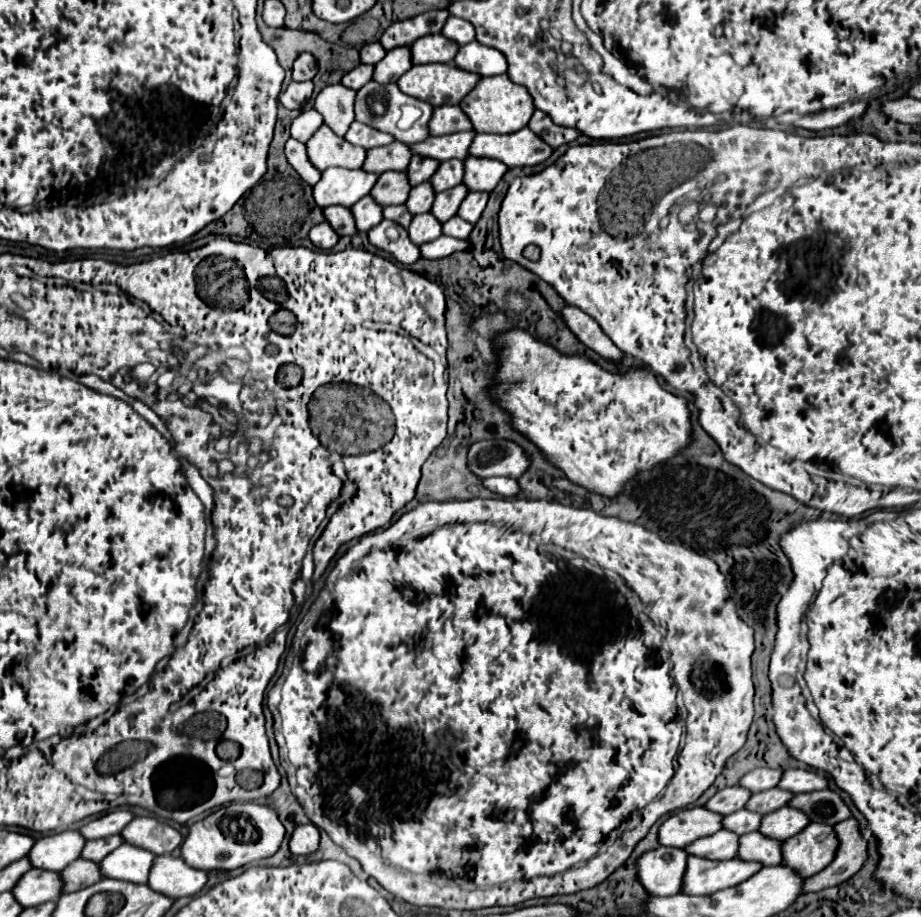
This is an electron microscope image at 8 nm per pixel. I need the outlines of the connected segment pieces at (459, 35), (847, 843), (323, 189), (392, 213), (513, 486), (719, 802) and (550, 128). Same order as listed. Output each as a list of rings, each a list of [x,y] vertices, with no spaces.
[[[452,15],[444,23],[444,27],[442,27],[440,33],[446,35],[446,39],[458,43],[460,47],[466,45],[466,43],[470,43],[470,41],[474,41],[474,27],[472,27],[472,23],[464,21],[464,19],[458,19],[458,17],[452,17]]]
[[[846,819],[844,823],[834,825],[836,837],[840,839],[840,847],[836,849],[836,859],[818,875],[808,877],[804,883],[804,893],[816,893],[828,887],[836,887],[848,881],[866,859],[866,841],[858,831],[856,819]]]
[[[326,169],[320,181],[314,185],[314,201],[322,209],[330,205],[352,207],[356,201],[370,193],[376,179],[376,175],[362,169]]]
[[[404,205],[384,207],[382,217],[384,217],[384,219],[390,219],[390,221],[394,221],[394,223],[398,223],[398,225],[402,225],[404,229],[406,229],[406,227],[410,225],[410,221],[412,221],[412,215],[408,213],[408,209],[406,209]]]
[[[490,477],[490,479],[484,479],[482,485],[500,497],[514,497],[520,491],[518,481],[508,477]]]
[[[726,787],[720,789],[704,807],[708,807],[708,811],[716,811],[720,815],[730,815],[738,809],[742,809],[746,805],[746,801],[750,799],[750,791],[742,789],[742,787]]]
[[[534,111],[528,127],[544,141],[548,143],[552,149],[558,149],[564,143],[574,141],[580,133],[576,133],[574,129],[566,129],[566,127],[558,127],[552,123],[552,119],[548,119],[548,115],[544,115],[542,111]]]

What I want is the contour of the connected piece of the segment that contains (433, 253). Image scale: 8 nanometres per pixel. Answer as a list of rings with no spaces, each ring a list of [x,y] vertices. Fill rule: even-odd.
[[[440,235],[436,241],[424,243],[420,247],[420,257],[422,259],[442,259],[442,257],[448,257],[448,255],[452,255],[456,251],[464,251],[464,249],[468,249],[468,241]]]

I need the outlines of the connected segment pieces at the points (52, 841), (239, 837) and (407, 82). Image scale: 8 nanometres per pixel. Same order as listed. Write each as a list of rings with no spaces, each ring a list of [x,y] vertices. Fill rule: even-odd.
[[[64,831],[56,835],[46,835],[32,845],[28,859],[32,859],[32,867],[56,871],[60,873],[68,863],[80,857],[84,847],[84,837],[78,831]]]
[[[232,803],[190,827],[190,833],[182,845],[182,859],[194,869],[238,869],[246,863],[272,857],[284,839],[284,825],[280,823],[274,809],[256,803]]]
[[[414,65],[398,79],[402,93],[422,99],[432,107],[458,105],[472,91],[480,77],[458,69],[456,65]]]

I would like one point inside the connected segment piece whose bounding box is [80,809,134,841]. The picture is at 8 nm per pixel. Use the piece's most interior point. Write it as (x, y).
(110, 824)

